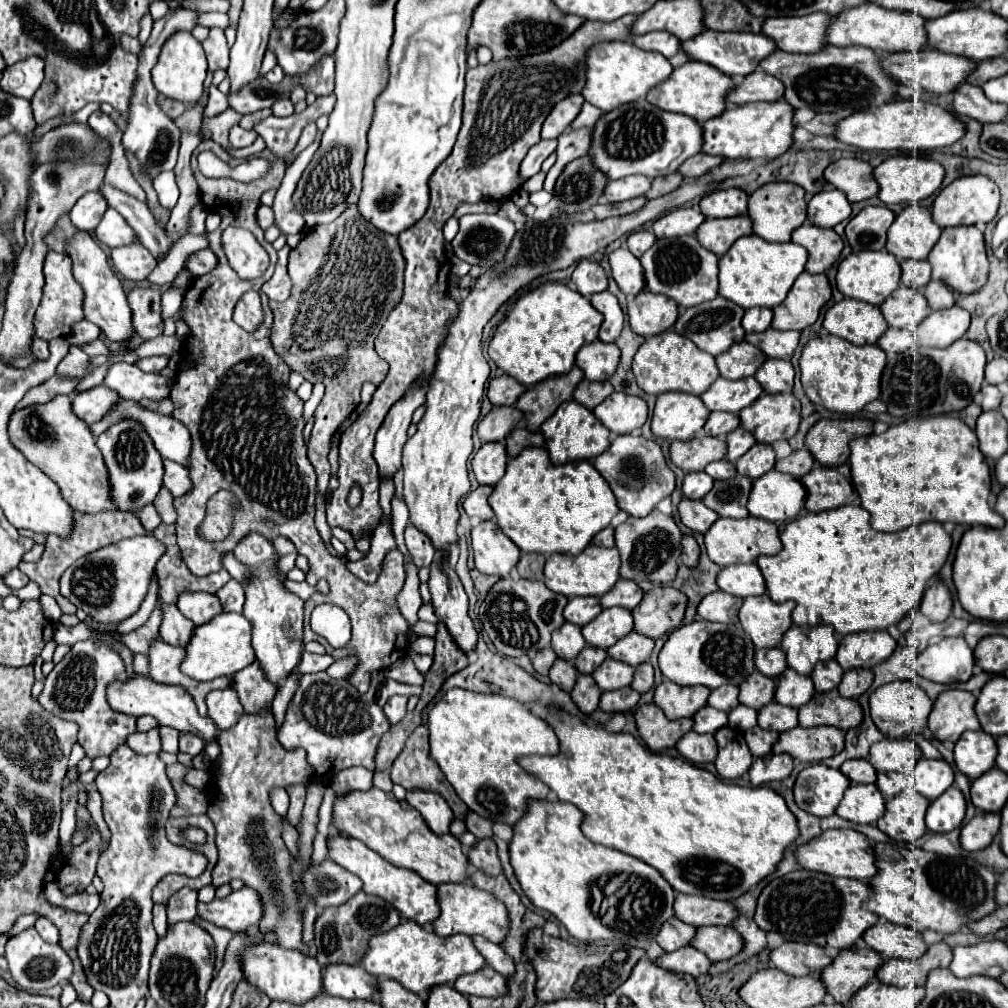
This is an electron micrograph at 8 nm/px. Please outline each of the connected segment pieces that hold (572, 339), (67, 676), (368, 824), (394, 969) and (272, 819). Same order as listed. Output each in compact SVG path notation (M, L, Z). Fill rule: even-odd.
M549 282L519 298L509 316L495 328L489 342L491 360L523 386L533 386L549 376L565 374L575 364L575 354L583 344L597 340L603 316L591 302L567 284Z
M95 640L77 642L45 678L45 688L37 700L47 712L79 726L79 744L85 750L87 758L109 756L113 752L113 746L119 746L131 732L137 730L137 718L115 712L105 698L107 684L113 680L125 680L125 676L125 664L121 656L109 646Z
M371 788L365 792L349 792L335 798L331 828L345 832L393 866L415 870L423 880L439 886L443 882L467 882L467 858L461 852L461 842L451 834L437 836L427 826L417 810L407 802L399 802L391 792Z
M403 920L393 930L371 936L367 950L361 958L361 966L377 976L377 978L391 978L397 980L403 988L423 994L437 984L453 984L455 978L461 974L469 974L479 970L485 964L485 958L477 952L471 938L465 934L453 934L447 938L435 936L429 928L413 922Z
M271 706L259 714L245 712L239 722L225 732L217 734L221 742L221 756L217 756L209 778L209 802L207 816L217 828L219 860L213 868L213 884L221 886L235 878L245 886L257 890L263 902L263 916L259 930L263 934L275 934L275 942L283 948L305 950L301 942L303 930L303 902L297 896L297 886L291 872L291 852L287 850L281 834L283 820L271 806L271 790L275 786L287 788L291 784L307 786L313 778L313 766L307 762L307 754L301 748L287 750L277 740L275 716Z

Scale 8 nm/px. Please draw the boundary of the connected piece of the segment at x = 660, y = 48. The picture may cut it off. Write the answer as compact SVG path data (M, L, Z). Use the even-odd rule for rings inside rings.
M649 32L649 34L637 36L635 38L635 46L639 46L641 50L661 52L665 58L671 58L679 50L677 36L673 36L669 32Z

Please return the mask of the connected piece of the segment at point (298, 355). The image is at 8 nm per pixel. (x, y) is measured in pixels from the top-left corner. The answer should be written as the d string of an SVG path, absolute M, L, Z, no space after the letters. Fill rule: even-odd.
M353 204L335 222L315 226L307 236L303 236L297 248L291 250L289 254L289 276L293 282L291 296L285 302L270 301L274 316L270 339L275 352L285 360L285 364L293 372L299 372L311 384L315 382L325 384L325 396L315 412L315 424L307 452L317 472L317 488L321 492L327 490L331 478L327 462L331 436L335 434L339 424L357 408L361 386L365 382L379 384L389 370L383 358L375 352L373 340L375 334L379 334L379 328L383 326L385 318L389 316L389 310L393 310L393 306L401 300L403 270L405 270L405 260L401 256L401 248L397 246L397 236L377 230L359 214L357 206Z

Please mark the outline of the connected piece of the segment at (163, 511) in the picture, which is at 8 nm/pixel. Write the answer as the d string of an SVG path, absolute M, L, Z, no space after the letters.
M165 488L157 494L155 508L157 508L157 512L159 512L159 516L163 518L165 524L173 524L177 520L177 512L173 508L173 496Z

